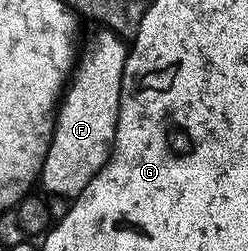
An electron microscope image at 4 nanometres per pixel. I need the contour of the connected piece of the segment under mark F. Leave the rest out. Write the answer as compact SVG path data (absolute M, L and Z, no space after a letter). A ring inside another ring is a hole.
M96 31L92 42L79 54L78 64L70 77L70 84L62 94L58 106L56 126L52 128L52 142L46 151L44 166L38 181L45 194L76 198L98 175L112 151L112 140L118 123L122 71L128 58L129 46L125 38L111 31Z

